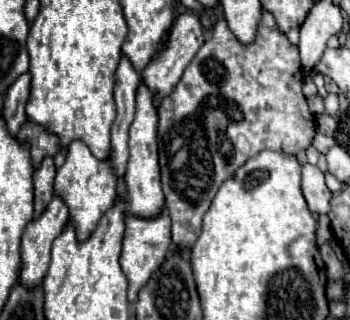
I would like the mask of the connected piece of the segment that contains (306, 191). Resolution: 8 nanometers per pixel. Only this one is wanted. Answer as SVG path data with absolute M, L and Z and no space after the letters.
M302 164L302 194L308 202L310 212L314 214L326 214L330 210L330 198L332 192L324 184L324 174L318 170L318 166Z

